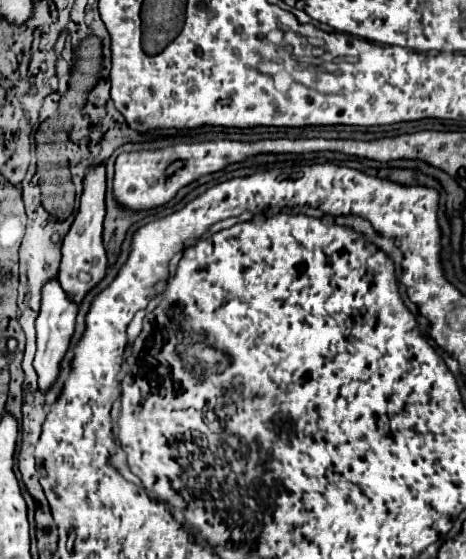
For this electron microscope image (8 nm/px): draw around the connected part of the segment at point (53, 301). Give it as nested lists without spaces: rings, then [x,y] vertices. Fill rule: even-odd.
[[[53,277],[49,279],[49,283],[45,283],[45,287],[41,289],[41,311],[39,317],[35,321],[35,329],[37,329],[37,353],[35,353],[35,371],[39,375],[39,389],[45,391],[49,389],[49,385],[57,379],[59,375],[59,363],[69,347],[73,329],[75,329],[75,317],[77,317],[77,309],[79,305],[69,299],[69,295],[65,295],[65,291],[59,287],[59,279]]]

